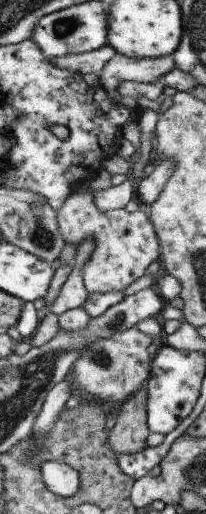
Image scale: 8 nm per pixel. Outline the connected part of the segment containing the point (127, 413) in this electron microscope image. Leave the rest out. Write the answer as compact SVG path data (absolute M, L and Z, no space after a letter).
M144 395L124 401L116 419L116 424L108 435L108 444L119 455L140 453L148 447L147 398Z

